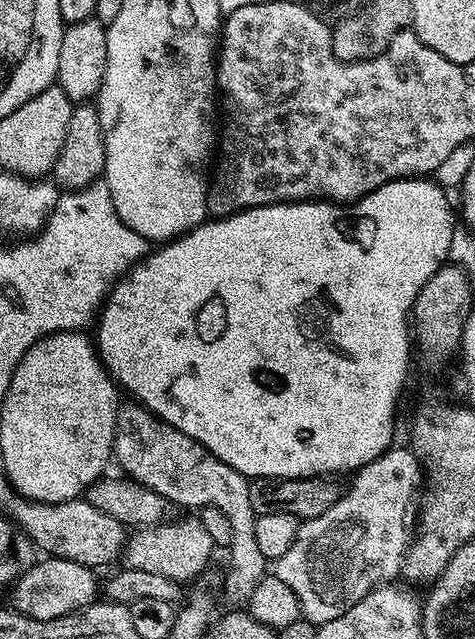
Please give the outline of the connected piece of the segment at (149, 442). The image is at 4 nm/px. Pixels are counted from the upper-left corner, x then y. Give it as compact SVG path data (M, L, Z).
M156 415L152 420L143 420L143 424L147 424L147 436L115 436L114 463L119 463L134 483L153 489L172 505L183 504L188 500L198 506L216 507L228 516L232 523L232 540L229 545L231 570L226 571L221 596L231 606L246 605L269 568L268 560L261 554L261 550L257 550L256 515L253 506L249 506L248 477L223 464L198 440L179 432L172 424L159 428L159 436L155 436L155 423L158 420Z

